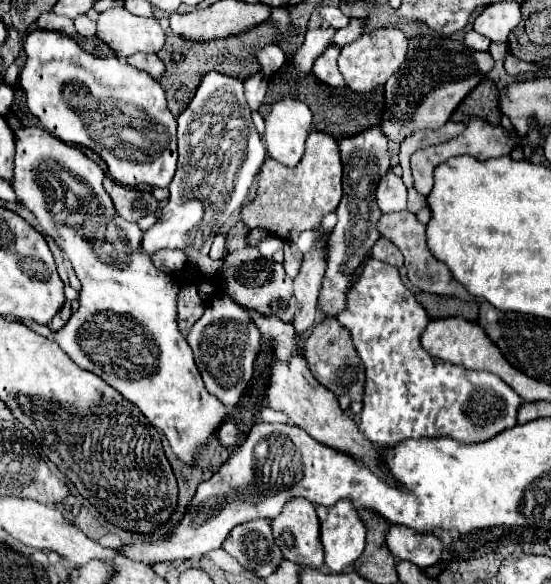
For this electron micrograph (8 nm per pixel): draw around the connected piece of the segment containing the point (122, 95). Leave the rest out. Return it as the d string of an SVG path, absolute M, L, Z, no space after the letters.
M31 31L23 41L23 49L27 61L21 69L19 83L27 95L29 111L41 121L43 129L67 145L93 149L107 163L111 179L121 185L137 187L147 183L151 187L167 187L171 183L177 169L177 121L167 109L165 91L157 79L131 67L125 59L93 57L75 39L59 35L59 31Z

